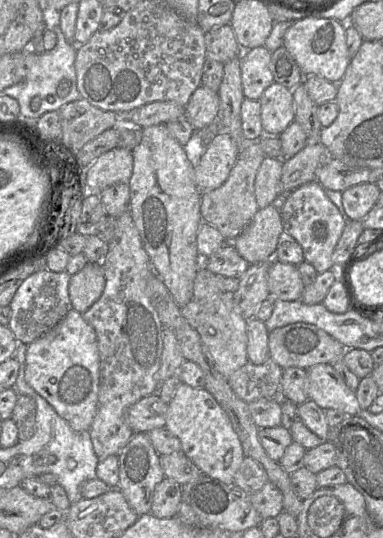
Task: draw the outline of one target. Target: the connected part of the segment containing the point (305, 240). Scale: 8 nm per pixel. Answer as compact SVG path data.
M312 181L291 191L280 211L283 228L302 247L304 260L312 265L318 274L336 269L332 254L343 233L346 222L338 208L325 194L324 188Z

